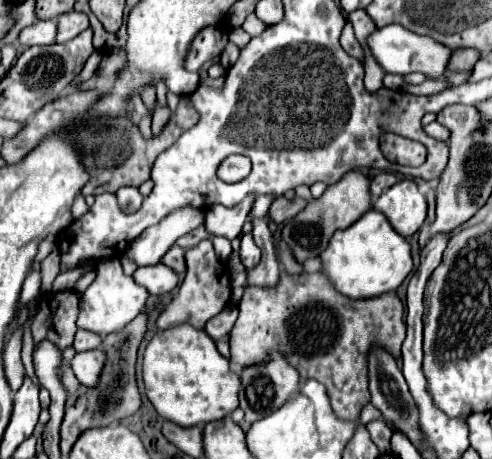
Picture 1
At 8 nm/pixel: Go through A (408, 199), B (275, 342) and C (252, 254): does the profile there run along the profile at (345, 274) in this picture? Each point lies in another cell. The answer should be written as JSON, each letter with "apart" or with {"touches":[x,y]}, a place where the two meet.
{"A":{"touches":[389,222]},"B":{"touches":[346,295]},"C":"apart"}

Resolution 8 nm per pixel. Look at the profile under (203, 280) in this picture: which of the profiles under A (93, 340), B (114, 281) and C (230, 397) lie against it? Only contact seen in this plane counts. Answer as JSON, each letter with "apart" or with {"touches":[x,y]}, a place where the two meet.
{"A":"apart","B":"apart","C":{"touches":[181,324]}}

